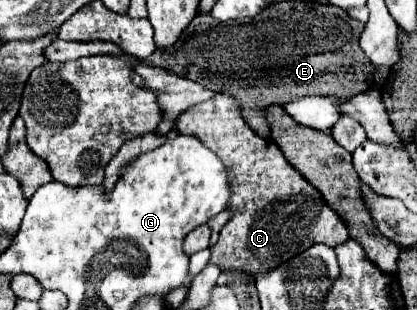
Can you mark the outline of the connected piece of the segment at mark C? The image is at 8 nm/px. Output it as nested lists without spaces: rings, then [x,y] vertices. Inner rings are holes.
[[[221,93],[205,103],[193,105],[179,117],[177,127],[181,133],[197,135],[205,141],[227,167],[233,193],[229,209],[233,217],[223,227],[211,255],[211,263],[217,263],[223,271],[239,271],[245,265],[247,271],[255,275],[285,263],[315,243],[337,247],[349,239],[347,225],[339,221],[321,193],[285,161],[281,149],[273,145],[273,141],[257,137],[257,133],[245,125],[241,105],[237,105],[233,97]]]

